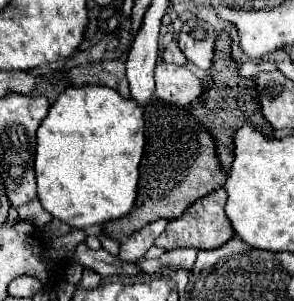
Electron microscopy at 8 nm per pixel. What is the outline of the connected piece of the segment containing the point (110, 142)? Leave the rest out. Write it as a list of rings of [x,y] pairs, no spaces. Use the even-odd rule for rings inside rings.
[[[102,85],[68,87],[50,107],[44,123],[36,131],[36,183],[42,207],[70,227],[84,229],[114,221],[130,211],[138,187],[138,165],[144,151],[142,107],[132,99],[122,99],[114,89]]]

